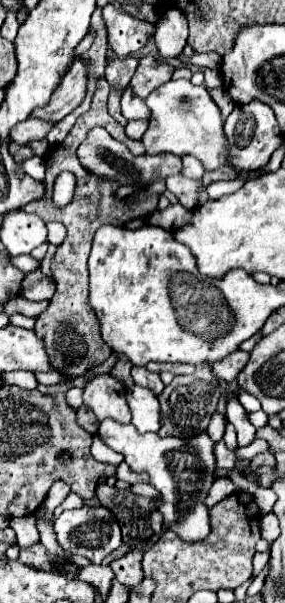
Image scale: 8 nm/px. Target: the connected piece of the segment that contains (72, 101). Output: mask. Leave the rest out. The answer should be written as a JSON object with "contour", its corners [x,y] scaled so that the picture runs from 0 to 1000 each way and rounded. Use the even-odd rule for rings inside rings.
{"contour":[[[263,98],[242,121],[214,131],[200,148],[186,151],[172,171],[158,177],[123,181],[116,191],[102,194],[207,204],[235,187],[249,187],[284,171],[284,164],[298,161],[298,141],[305,141],[305,111],[284,98]]]}

